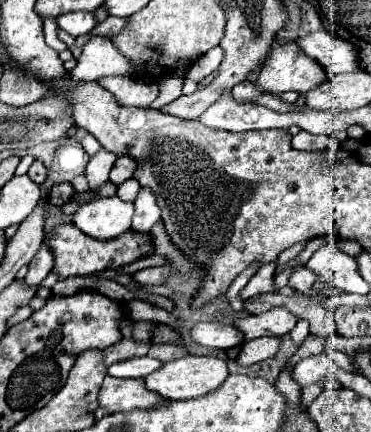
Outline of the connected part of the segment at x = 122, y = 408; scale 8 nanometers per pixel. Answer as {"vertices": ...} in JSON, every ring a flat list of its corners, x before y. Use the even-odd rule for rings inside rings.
{"vertices":[[105,375,105,381,99,391,99,407,111,413,131,413,135,409,149,411,153,407,163,405,167,399,163,399,159,393,149,391,143,383,143,379,117,379,111,375]]}

